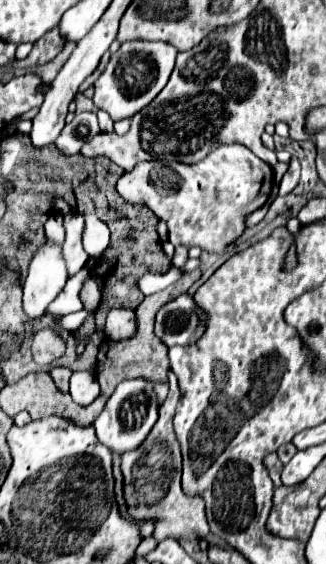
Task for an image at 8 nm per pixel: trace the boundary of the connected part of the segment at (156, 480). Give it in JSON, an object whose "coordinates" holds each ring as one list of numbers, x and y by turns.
{"coordinates":[[169,371,169,395,159,407,159,419,153,425,147,439,137,447,137,451,121,453,121,473,123,473,123,495,127,503,127,517,135,521,153,521,153,539,161,543,167,537,181,541,203,541,209,535,209,525,205,519,205,505,199,497,187,497,181,491,181,451,173,431,173,415,179,403,177,377]]}

